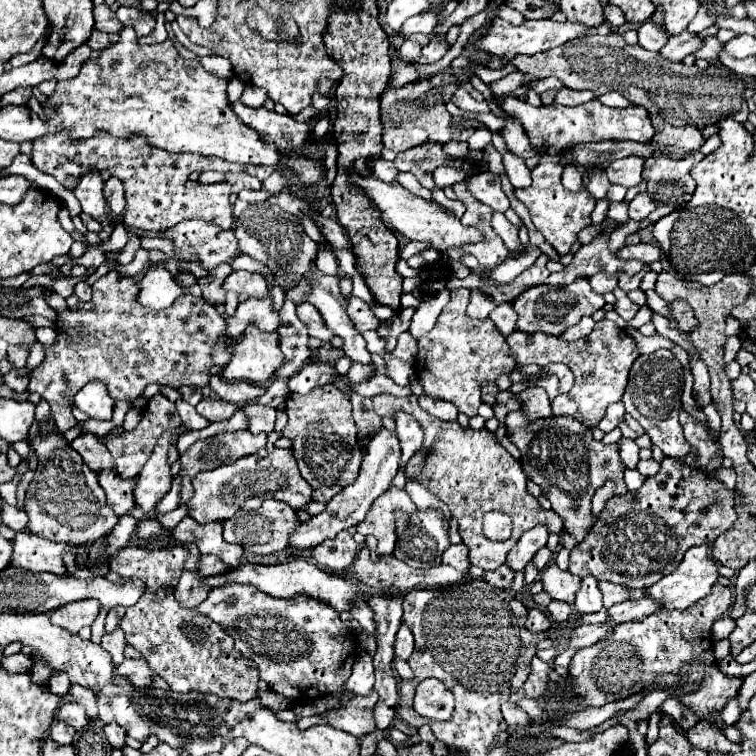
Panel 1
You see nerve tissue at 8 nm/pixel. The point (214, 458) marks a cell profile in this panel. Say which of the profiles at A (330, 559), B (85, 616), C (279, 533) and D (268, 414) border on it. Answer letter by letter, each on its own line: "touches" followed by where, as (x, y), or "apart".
A: apart
B: apart
C: apart
D: touches (255, 434)

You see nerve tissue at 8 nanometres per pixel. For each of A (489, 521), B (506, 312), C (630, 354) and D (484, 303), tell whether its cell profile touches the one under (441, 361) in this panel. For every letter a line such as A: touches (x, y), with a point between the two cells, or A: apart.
A: apart
B: touches (496, 328)
C: touches (511, 352)
D: touches (469, 316)

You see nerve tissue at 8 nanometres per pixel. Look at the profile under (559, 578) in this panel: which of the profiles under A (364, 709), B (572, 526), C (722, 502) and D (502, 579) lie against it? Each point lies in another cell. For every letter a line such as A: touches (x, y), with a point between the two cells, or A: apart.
A: apart
B: apart
C: touches (573, 574)
D: apart

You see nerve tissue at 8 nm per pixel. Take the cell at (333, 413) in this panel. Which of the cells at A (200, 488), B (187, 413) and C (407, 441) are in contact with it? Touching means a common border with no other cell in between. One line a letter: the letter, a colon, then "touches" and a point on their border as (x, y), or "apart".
A: touches (300, 473)
B: apart
C: apart

